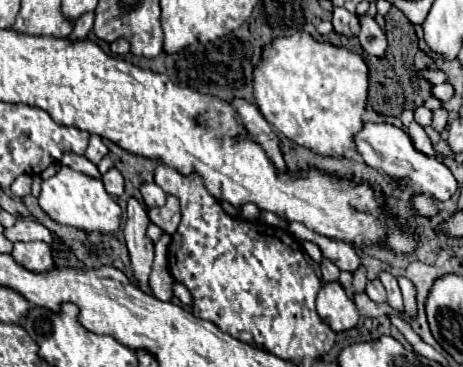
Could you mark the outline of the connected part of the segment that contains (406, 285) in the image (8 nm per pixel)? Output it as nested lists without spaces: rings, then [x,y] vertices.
[[[398,277],[397,281],[402,289],[402,297],[404,297],[404,311],[414,313],[414,285],[410,285],[410,281],[406,281],[406,277]]]

